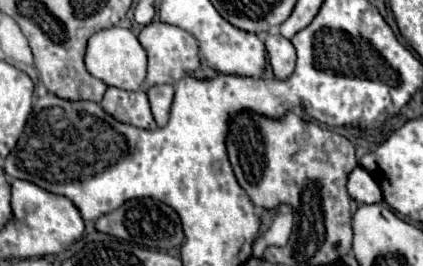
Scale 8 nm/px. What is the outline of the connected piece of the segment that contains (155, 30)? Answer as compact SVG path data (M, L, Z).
M155 20L155 22L147 24L141 30L139 42L141 42L141 46L145 48L145 52L149 56L149 68L147 68L145 88L155 86L155 84L165 84L165 82L177 84L185 74L205 76L205 72L201 70L201 62L199 62L199 46L197 46L197 40L187 30Z

